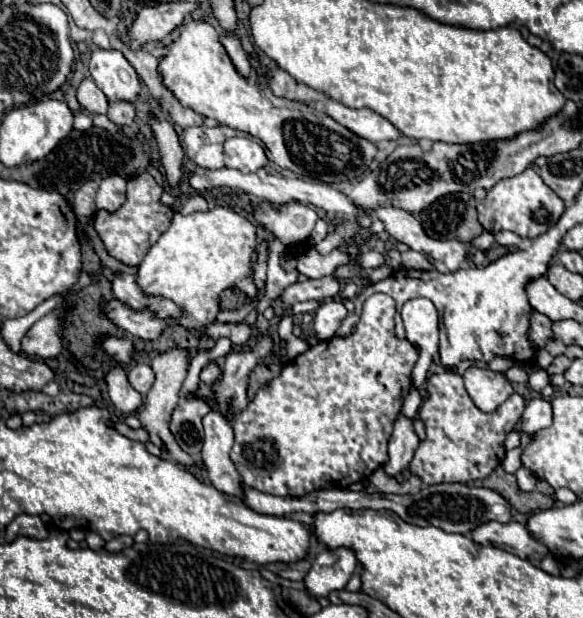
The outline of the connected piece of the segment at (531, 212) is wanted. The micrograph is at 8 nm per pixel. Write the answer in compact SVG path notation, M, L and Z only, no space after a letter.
M533 168L523 170L519 176L499 180L499 184L495 184L487 192L485 200L477 204L479 222L487 232L495 234L499 230L509 230L531 240L535 240L539 234L545 234L551 226L555 226L563 212L565 202L559 196L555 196L555 192L547 188L547 184L543 184L541 176Z

